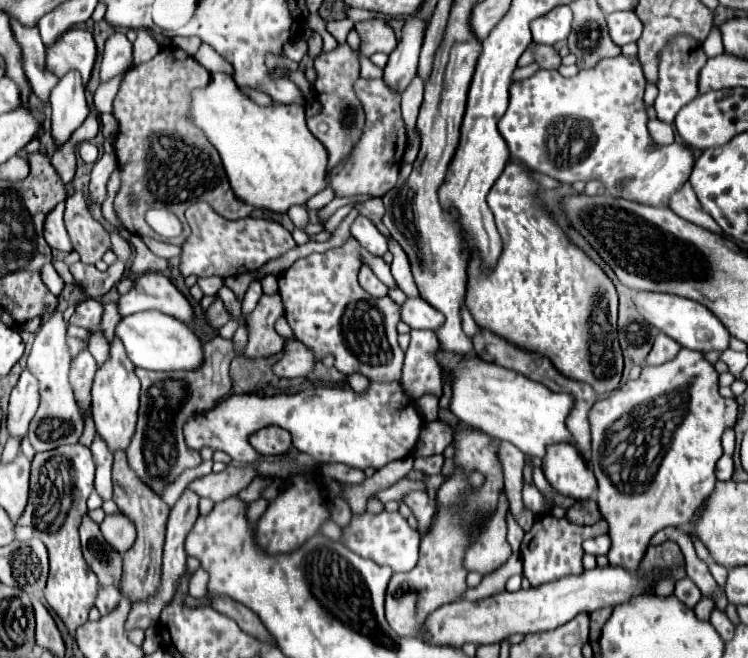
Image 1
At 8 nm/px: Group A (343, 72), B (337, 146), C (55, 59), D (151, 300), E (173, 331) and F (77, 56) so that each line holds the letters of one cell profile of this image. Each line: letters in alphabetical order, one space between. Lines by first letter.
A B
C F
D
E

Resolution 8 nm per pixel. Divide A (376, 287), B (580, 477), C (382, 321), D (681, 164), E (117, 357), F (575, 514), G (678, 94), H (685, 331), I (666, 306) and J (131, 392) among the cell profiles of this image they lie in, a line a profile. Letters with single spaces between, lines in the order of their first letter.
A
B
C
D
E J
F
G
H I

